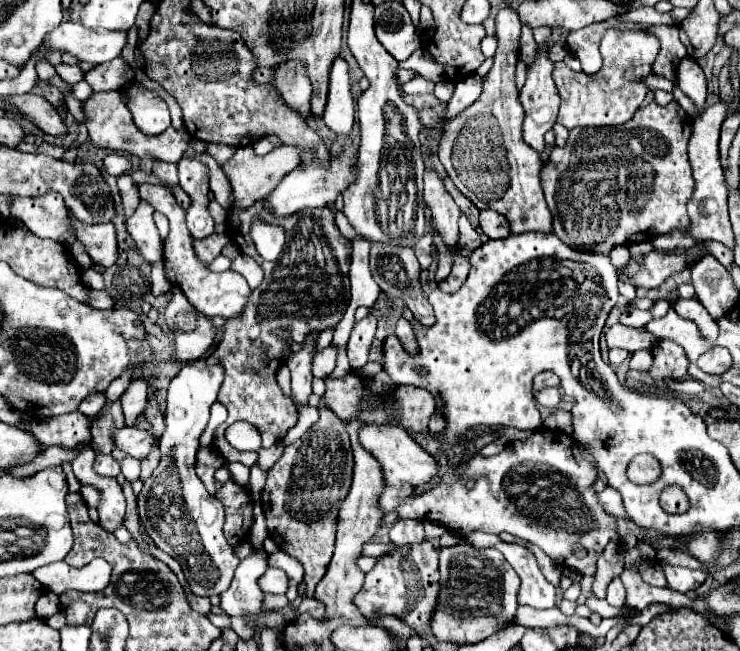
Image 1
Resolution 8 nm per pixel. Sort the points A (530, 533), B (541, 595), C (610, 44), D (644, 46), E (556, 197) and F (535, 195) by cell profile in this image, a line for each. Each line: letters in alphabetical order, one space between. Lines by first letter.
A
B
C D
E
F

